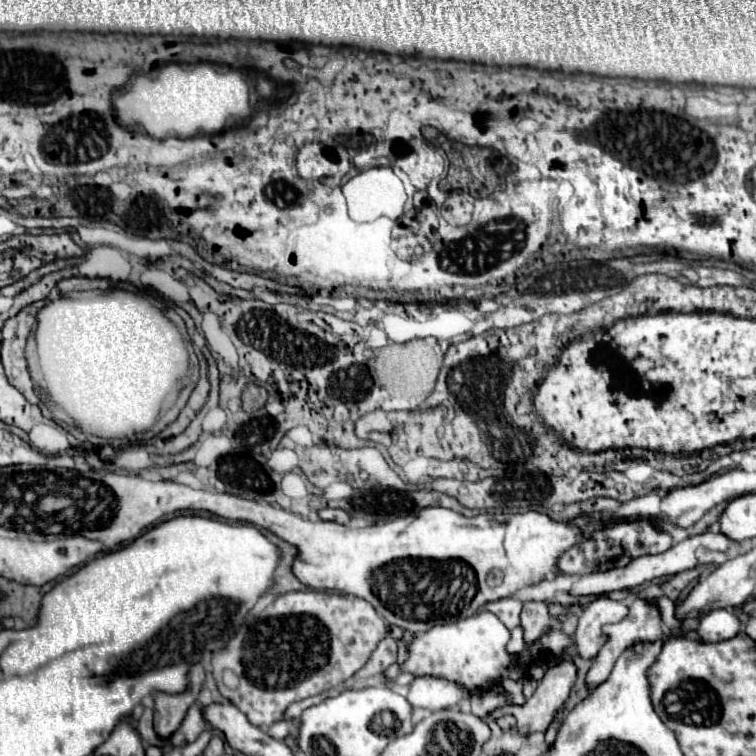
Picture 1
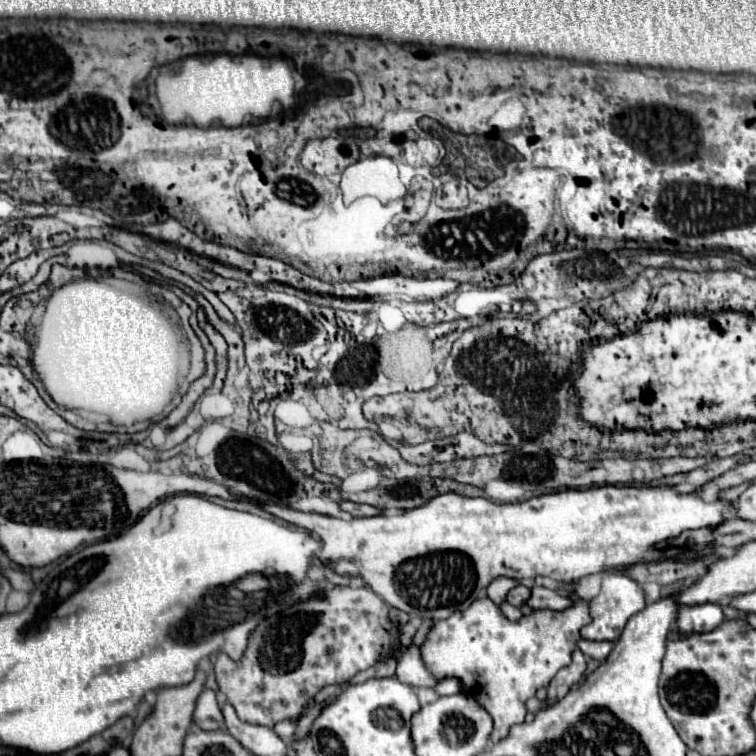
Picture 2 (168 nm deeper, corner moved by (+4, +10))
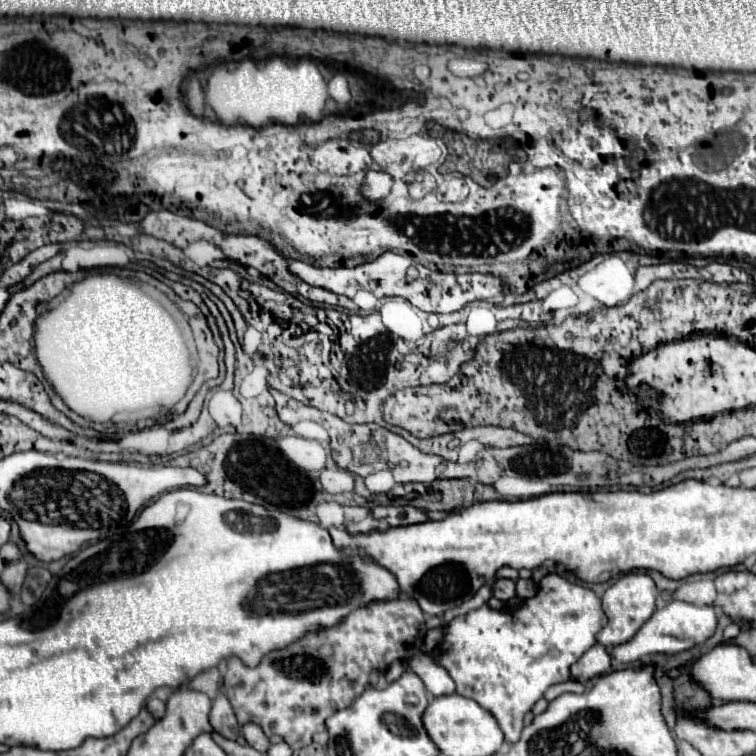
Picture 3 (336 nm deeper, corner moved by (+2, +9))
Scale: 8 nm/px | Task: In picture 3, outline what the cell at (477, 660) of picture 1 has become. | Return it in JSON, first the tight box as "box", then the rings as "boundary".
{"box":[435,575,607,743],"boundary":[[[547,575],[541,579],[537,595],[525,599],[517,609],[495,611],[489,605],[483,605],[455,617],[447,625],[443,639],[435,649],[435,657],[437,665],[445,665],[445,669],[449,669],[449,675],[457,685],[457,693],[477,701],[483,709],[491,711],[501,731],[505,733],[505,743],[515,743],[519,741],[525,713],[531,711],[531,707],[551,685],[569,681],[569,667],[595,645],[595,633],[605,623],[607,617],[601,609],[601,599],[591,589],[571,585],[559,575]]]}

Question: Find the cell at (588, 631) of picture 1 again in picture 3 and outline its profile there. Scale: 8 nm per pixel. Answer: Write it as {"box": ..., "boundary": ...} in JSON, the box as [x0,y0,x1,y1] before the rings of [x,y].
{"box":[597,573,655,647],"boundary":[[[645,573],[621,575],[603,595],[603,611],[607,615],[607,625],[597,633],[597,643],[613,647],[629,641],[637,629],[655,613],[655,583]]]}

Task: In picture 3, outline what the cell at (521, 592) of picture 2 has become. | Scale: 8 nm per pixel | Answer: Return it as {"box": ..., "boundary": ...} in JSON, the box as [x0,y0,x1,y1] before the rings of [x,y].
{"box":[493,579,515,601],"boundary":[[[499,579],[493,585],[493,595],[501,601],[509,601],[515,597],[515,581],[511,579]]]}

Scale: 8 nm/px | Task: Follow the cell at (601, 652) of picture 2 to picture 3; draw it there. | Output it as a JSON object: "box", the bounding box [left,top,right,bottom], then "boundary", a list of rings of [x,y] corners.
{"box":[609,601,717,663],"boundary":[[[669,601],[663,609],[657,609],[651,615],[651,619],[629,641],[611,647],[609,655],[615,661],[631,663],[649,653],[679,653],[709,639],[715,633],[715,627],[717,627],[717,615],[711,605],[699,607],[685,601]]]}

